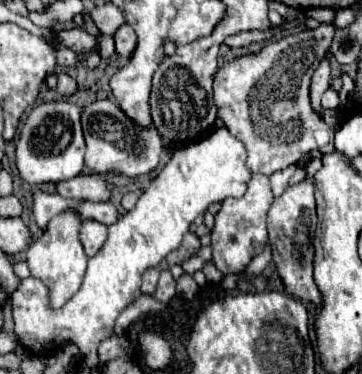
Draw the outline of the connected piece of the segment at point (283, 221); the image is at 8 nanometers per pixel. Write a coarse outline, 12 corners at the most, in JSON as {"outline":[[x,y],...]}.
{"outline":[[314,173],[268,211],[272,259],[290,295],[322,305],[312,279]]}

